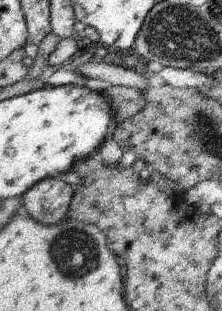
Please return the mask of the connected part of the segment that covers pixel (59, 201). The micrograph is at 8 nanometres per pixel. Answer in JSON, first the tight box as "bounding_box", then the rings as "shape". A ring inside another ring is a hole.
{"bounding_box":[22,177,74,225],"shape":[[[58,177],[47,178],[22,195],[23,212],[43,225],[70,223],[68,212],[74,194],[71,184]]]}

